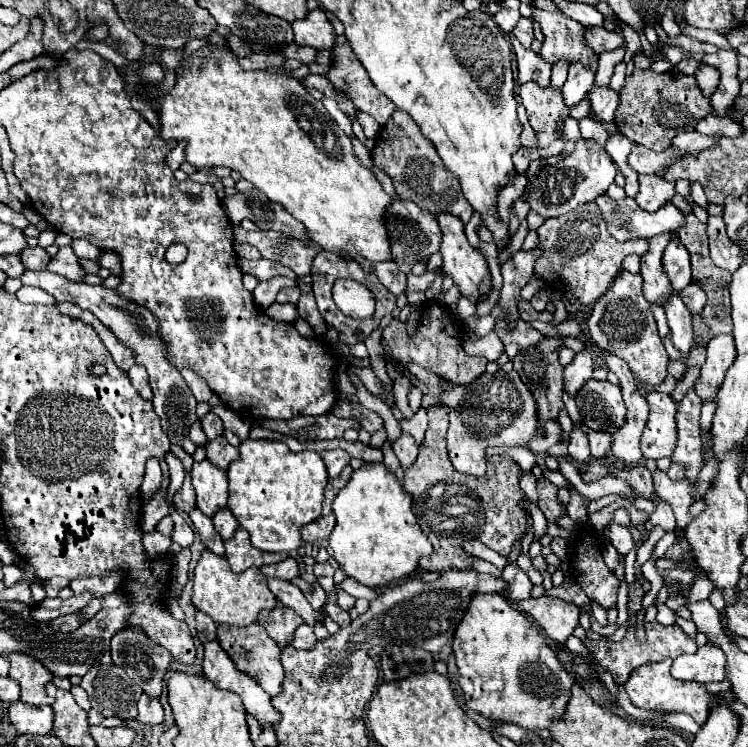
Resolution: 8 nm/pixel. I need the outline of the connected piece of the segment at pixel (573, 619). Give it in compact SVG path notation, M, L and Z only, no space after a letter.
M546 595L538 599L530 597L528 601L520 601L518 609L528 613L546 631L546 635L558 643L566 643L566 639L578 627L580 609L562 599L552 599Z

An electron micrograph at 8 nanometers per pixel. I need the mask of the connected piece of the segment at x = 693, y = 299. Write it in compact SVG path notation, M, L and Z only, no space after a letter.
M690 283L684 291L682 291L682 297L684 297L684 303L688 305L688 309L692 313L700 313L702 307L706 305L706 293L702 291L700 285L696 283Z

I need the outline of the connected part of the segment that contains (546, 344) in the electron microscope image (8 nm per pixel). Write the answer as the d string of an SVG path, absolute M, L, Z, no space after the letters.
M542 339L538 343L538 347L534 347L530 353L518 353L512 363L514 363L514 371L518 371L518 375L522 377L522 381L532 389L532 395L536 397L538 403L538 417L540 417L540 425L544 425L546 419L556 419L558 411L564 407L562 403L562 393L564 393L564 383L562 383L562 365L558 361L558 349L564 343L560 339Z

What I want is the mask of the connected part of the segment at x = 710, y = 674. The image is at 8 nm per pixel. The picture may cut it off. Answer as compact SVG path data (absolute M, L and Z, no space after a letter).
M706 643L694 655L680 655L672 663L672 677L680 681L710 683L726 679L726 655L720 647Z

